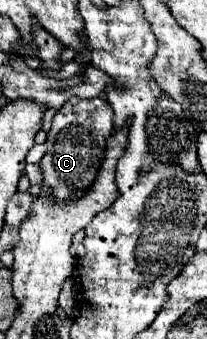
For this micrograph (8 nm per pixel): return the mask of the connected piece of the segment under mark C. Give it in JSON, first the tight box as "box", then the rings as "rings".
{"box":[41,98,113,200],"rings":[[[69,98],[61,110],[53,116],[51,132],[47,136],[47,152],[41,160],[43,168],[43,194],[53,192],[57,200],[65,200],[73,192],[85,192],[101,166],[101,160],[105,156],[105,144],[107,136],[113,132],[113,108],[101,100],[81,100],[81,98]]]}

